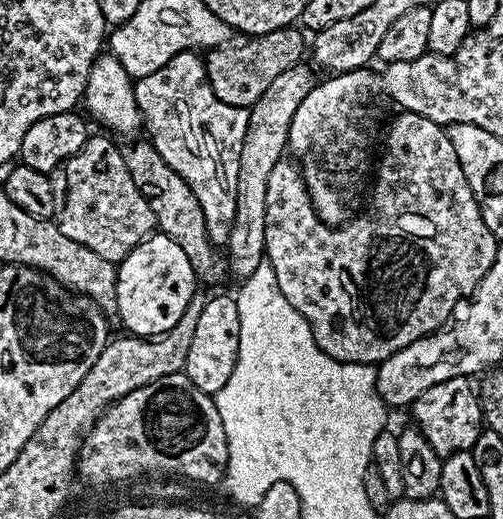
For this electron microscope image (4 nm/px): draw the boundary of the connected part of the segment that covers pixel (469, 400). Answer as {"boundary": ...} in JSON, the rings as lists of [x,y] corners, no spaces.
{"boundary":[[[453,378],[444,380],[444,384],[436,384],[428,388],[412,404],[414,410],[413,425],[432,444],[432,448],[437,454],[449,456],[456,453],[457,450],[473,451],[479,434],[484,429],[484,415],[482,413],[482,403],[478,401],[475,387],[470,378]]]}

